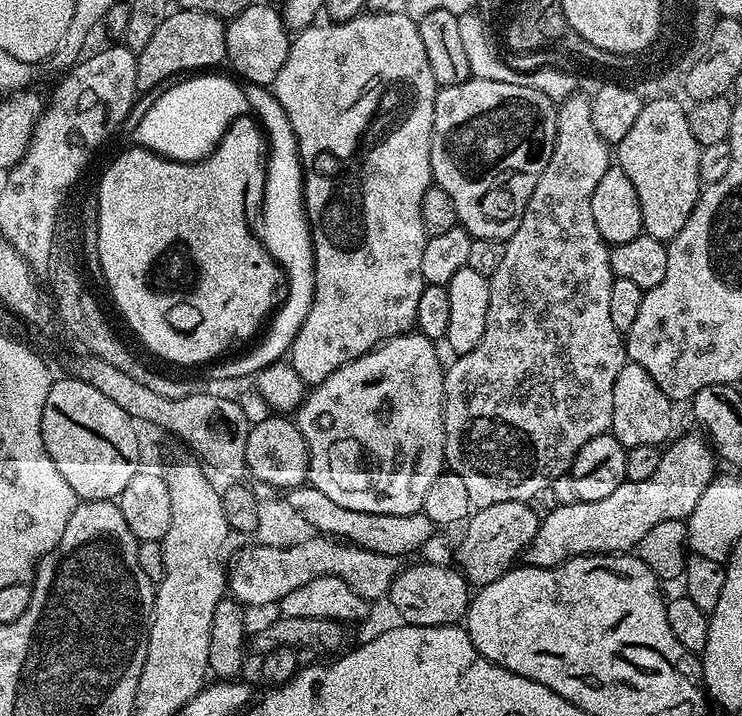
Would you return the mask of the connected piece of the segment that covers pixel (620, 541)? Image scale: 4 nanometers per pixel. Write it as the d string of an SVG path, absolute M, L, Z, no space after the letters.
M677 435L661 451L658 467L646 482L625 480L614 494L606 494L606 498L598 498L598 502L576 500L572 504L560 504L548 513L545 511L538 534L534 534L526 549L527 563L534 568L553 568L576 556L628 554L658 522L687 521L694 506L698 506L698 498L702 498L702 490L706 490L718 472L717 457L707 439L695 435Z

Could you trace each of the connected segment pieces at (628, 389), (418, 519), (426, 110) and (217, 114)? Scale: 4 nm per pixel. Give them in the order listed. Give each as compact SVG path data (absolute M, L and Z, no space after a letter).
M626 362L622 370L618 370L618 378L614 378L614 414L610 435L618 438L618 442L627 449L663 445L673 435L672 408L673 401L662 394L662 390L658 390L658 382L654 382L654 378L650 378L642 366Z
M311 486L289 488L286 492L287 502L306 521L310 522L320 534L341 536L349 543L356 544L376 554L386 554L393 558L401 558L410 552L419 553L424 543L434 535L434 525L423 512L414 514L366 514L358 510L346 510L346 506L338 506L322 494L322 490Z
M368 10L349 20L320 22L313 27L303 28L291 37L286 62L270 86L278 102L282 102L282 110L286 110L298 142L300 165L304 167L304 211L308 214L312 229L312 252L316 256L314 298L310 302L310 314L306 314L306 322L302 322L290 349L290 363L308 386L322 383L330 378L330 374L334 374L334 370L366 354L383 341L413 331L418 314L418 297L422 295L425 285L422 278L422 250L426 239L422 226L422 194L426 194L426 190L434 184L430 166L430 142L438 85L434 70L430 70L430 58L426 58L426 50L422 46L422 34L417 21L407 11L392 11Z
M196 74L165 87L137 122L135 143L169 160L191 162L210 155L229 126L249 111L244 89L235 79L212 75Z

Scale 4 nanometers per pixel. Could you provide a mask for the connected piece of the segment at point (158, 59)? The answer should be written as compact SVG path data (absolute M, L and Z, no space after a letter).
M198 10L169 11L168 17L152 35L147 47L136 58L137 93L144 94L151 88L159 89L181 74L192 74L197 70L212 70L215 64L224 64L228 54L226 46L226 24L214 14L202 14Z

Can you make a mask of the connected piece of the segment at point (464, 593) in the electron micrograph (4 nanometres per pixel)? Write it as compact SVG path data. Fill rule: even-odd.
M419 562L409 568L401 567L392 577L387 603L392 603L394 611L405 624L414 626L459 625L465 619L470 603L470 585L455 567L448 564Z

